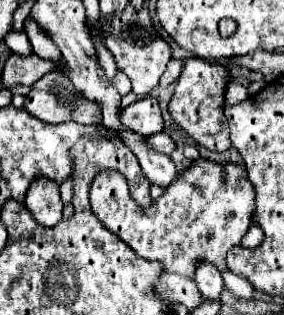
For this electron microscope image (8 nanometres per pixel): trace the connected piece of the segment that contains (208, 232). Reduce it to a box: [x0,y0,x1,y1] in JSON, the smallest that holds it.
[90,157,256,279]

